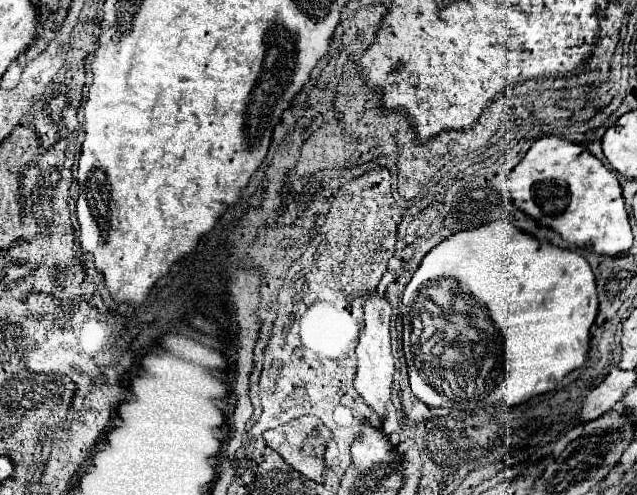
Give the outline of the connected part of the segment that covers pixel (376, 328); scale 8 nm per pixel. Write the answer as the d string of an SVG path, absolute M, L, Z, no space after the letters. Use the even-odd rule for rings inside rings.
M372 292L364 302L364 330L360 334L356 356L358 368L354 376L354 386L358 388L364 402L384 420L386 418L386 404L390 402L390 390L394 382L394 358L390 350L390 304L386 298ZM374 384L374 386L372 386Z

